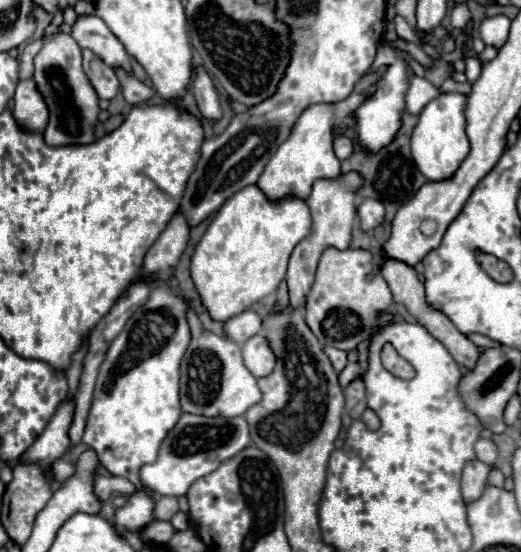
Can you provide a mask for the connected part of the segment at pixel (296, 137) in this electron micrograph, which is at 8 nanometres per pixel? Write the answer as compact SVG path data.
M381 70L375 72L375 74L363 76L357 82L353 94L347 100L339 102L339 104L315 104L315 106L309 106L301 114L301 118L297 120L291 136L279 146L279 150L269 160L269 164L265 166L263 174L257 180L257 188L267 196L267 200L271 200L273 204L281 202L287 196L305 200L309 196L311 186L313 186L315 180L321 180L321 178L335 180L341 174L341 170L339 170L341 164L333 156L331 140L333 140L333 136L341 134L343 128L353 126L353 120L351 120L353 108L357 108L357 104L361 104L373 92L375 82L377 82L379 76L381 76Z

